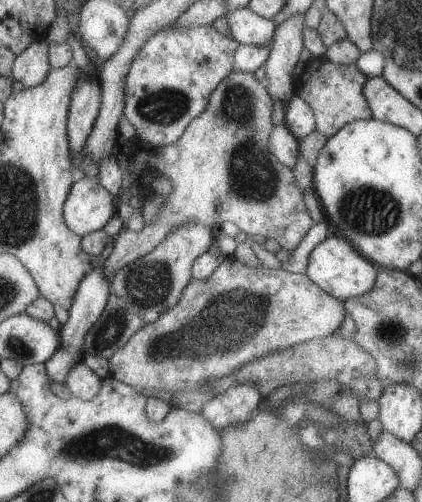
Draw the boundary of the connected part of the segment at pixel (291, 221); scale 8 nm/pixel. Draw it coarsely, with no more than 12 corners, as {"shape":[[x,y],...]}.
{"shape":[[231,71],[147,165],[156,221],[124,225],[118,269],[186,221],[230,221],[289,252],[311,220],[270,153],[272,98]]}

